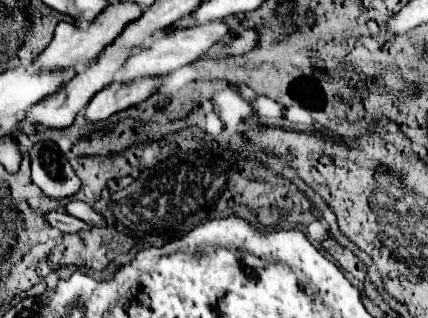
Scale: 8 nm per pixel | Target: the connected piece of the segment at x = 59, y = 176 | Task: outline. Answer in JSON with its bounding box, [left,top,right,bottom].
[30,139,80,197]

